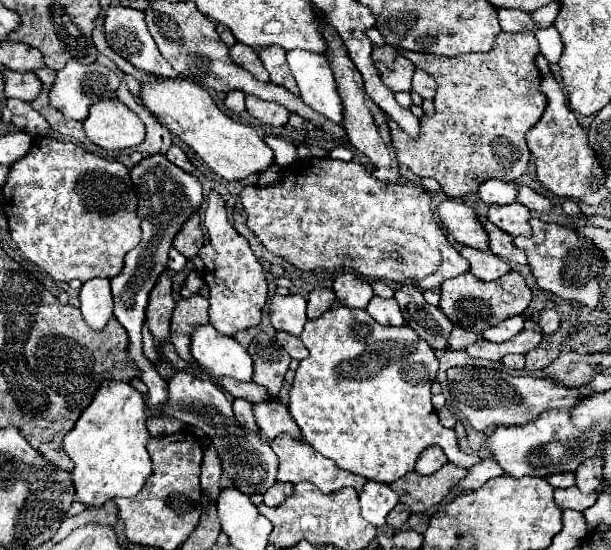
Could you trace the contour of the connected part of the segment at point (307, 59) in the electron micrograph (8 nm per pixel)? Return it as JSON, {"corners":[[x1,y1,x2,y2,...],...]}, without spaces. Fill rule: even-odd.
{"corners":[[295,49,287,53,287,63,299,85,301,99,327,119,341,123,341,97,337,93,327,59,319,53]]}

